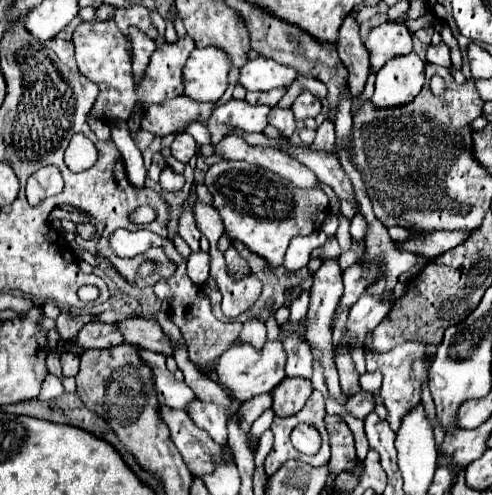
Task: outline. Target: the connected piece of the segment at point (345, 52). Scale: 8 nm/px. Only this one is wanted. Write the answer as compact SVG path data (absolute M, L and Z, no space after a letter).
M346 16L338 30L338 44L336 44L338 54L350 72L352 94L360 94L364 90L364 82L366 82L368 70L370 70L368 50L362 44L358 32L360 32L358 22L352 16Z

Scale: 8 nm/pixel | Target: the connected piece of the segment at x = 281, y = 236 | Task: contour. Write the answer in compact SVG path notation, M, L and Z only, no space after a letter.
M222 160L210 166L204 184L214 196L214 208L220 212L222 222L226 226L224 230L230 236L230 240L240 240L242 244L248 246L248 250L266 258L270 266L280 266L284 262L284 254L294 236L308 236L316 232L328 216L328 196L322 190L300 190L292 186L288 180L280 178L278 174L272 174L260 166L250 166L248 162Z

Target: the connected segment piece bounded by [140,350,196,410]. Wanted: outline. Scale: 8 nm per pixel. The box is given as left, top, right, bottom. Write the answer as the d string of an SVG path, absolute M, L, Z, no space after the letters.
M140 350L140 354L144 354L144 360L152 366L156 374L156 390L158 390L160 404L168 408L186 410L188 404L196 400L196 394L190 390L186 382L178 382L174 374L166 368L166 356L158 352L150 352L150 350Z

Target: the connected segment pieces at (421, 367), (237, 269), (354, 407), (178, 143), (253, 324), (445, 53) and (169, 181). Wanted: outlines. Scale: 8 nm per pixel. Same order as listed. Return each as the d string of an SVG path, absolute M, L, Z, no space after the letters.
M404 342L396 348L392 348L386 354L366 354L366 368L368 372L382 372L382 388L380 388L380 396L384 398L384 406L388 408L388 422L392 426L392 430L396 432L402 424L402 418L414 410L420 404L420 394L422 394L422 384L428 380L428 368L430 368L432 356L428 354L428 344L424 342Z
M230 246L226 252L224 252L224 256L226 256L226 264L228 264L228 270L236 276L236 278L242 278L244 274L250 274L250 270L248 270L248 264L244 262L244 258L240 258L240 254Z
M360 390L360 392L358 392L358 394L354 394L352 398L348 398L348 402L346 402L344 406L346 406L346 410L348 410L354 418L364 420L364 418L366 418L366 414L374 410L376 400L374 400L374 396L372 396L370 392Z
M178 132L174 142L172 142L172 156L184 164L196 154L196 140L188 132Z
M250 318L244 322L244 330L240 334L240 342L250 342L252 346L260 348L266 342L266 324L260 318Z
M444 42L438 44L438 46L430 46L428 52L426 52L426 60L428 60L430 64L450 68L450 50L448 50L448 46L446 46Z
M164 168L162 176L160 176L160 186L168 192L178 192L184 186L184 176L172 172L170 168Z

